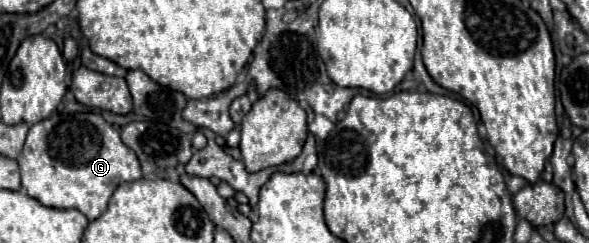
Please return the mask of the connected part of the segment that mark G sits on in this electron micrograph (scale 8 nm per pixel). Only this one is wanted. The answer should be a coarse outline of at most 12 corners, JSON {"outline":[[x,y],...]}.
{"outline":[[55,112],[29,128],[25,194],[93,222],[135,152],[101,114]]}

